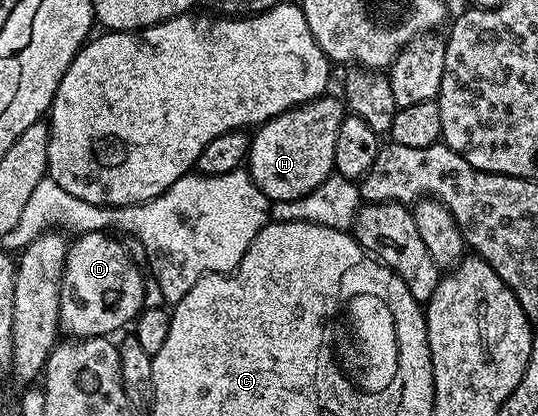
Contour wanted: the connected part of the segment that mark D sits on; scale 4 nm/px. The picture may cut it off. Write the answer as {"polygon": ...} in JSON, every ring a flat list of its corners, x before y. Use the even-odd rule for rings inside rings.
{"polygon":[[86,230,69,242,69,251,65,257,65,271,61,277,61,295,59,296,59,320,61,330,70,339,103,338,113,336,116,330,132,323,145,306,144,284,146,275,142,267,131,260,122,243,112,238,112,233,100,230]]}

